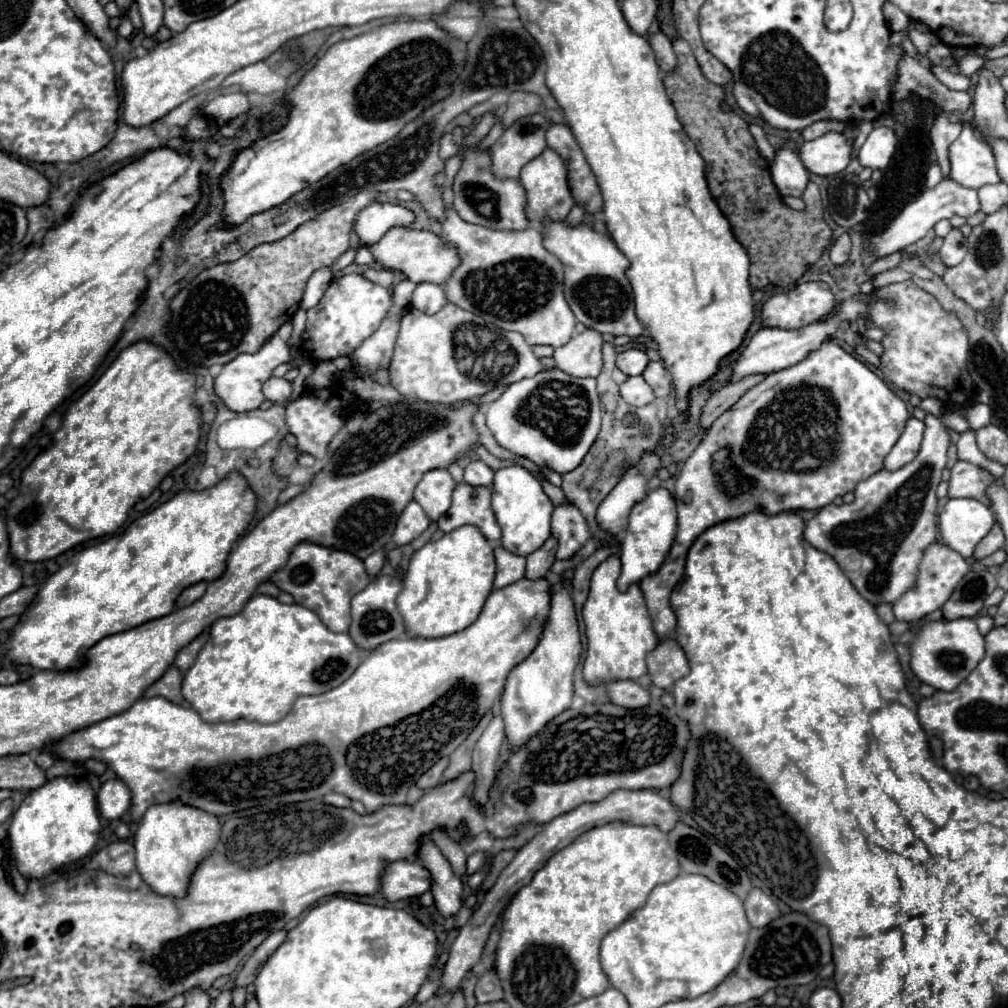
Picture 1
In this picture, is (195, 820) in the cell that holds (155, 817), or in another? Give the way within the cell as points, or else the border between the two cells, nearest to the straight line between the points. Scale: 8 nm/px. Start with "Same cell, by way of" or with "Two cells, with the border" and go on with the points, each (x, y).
Same cell, by way of (158, 810), (190, 817)

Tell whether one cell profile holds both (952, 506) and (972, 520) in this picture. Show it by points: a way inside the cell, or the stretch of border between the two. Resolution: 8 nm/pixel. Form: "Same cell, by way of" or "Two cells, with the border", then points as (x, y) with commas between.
Same cell, by way of (962, 513)

